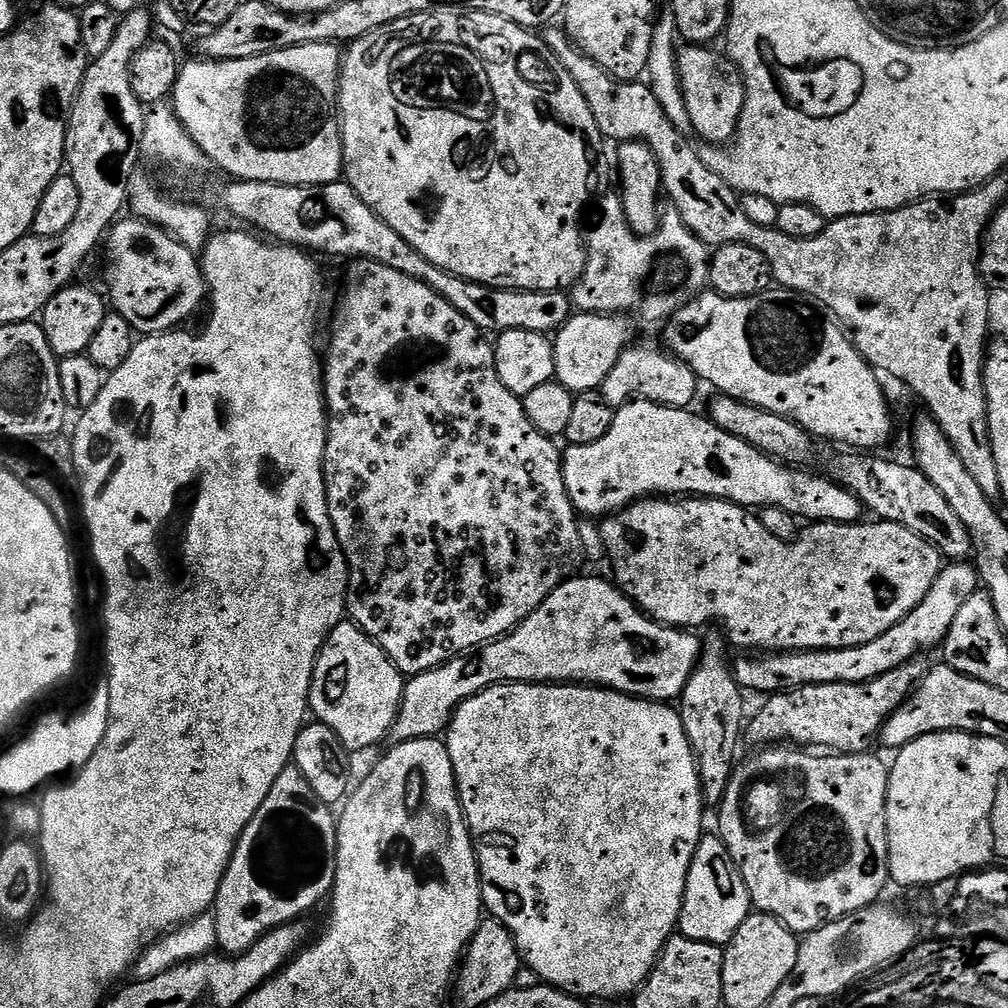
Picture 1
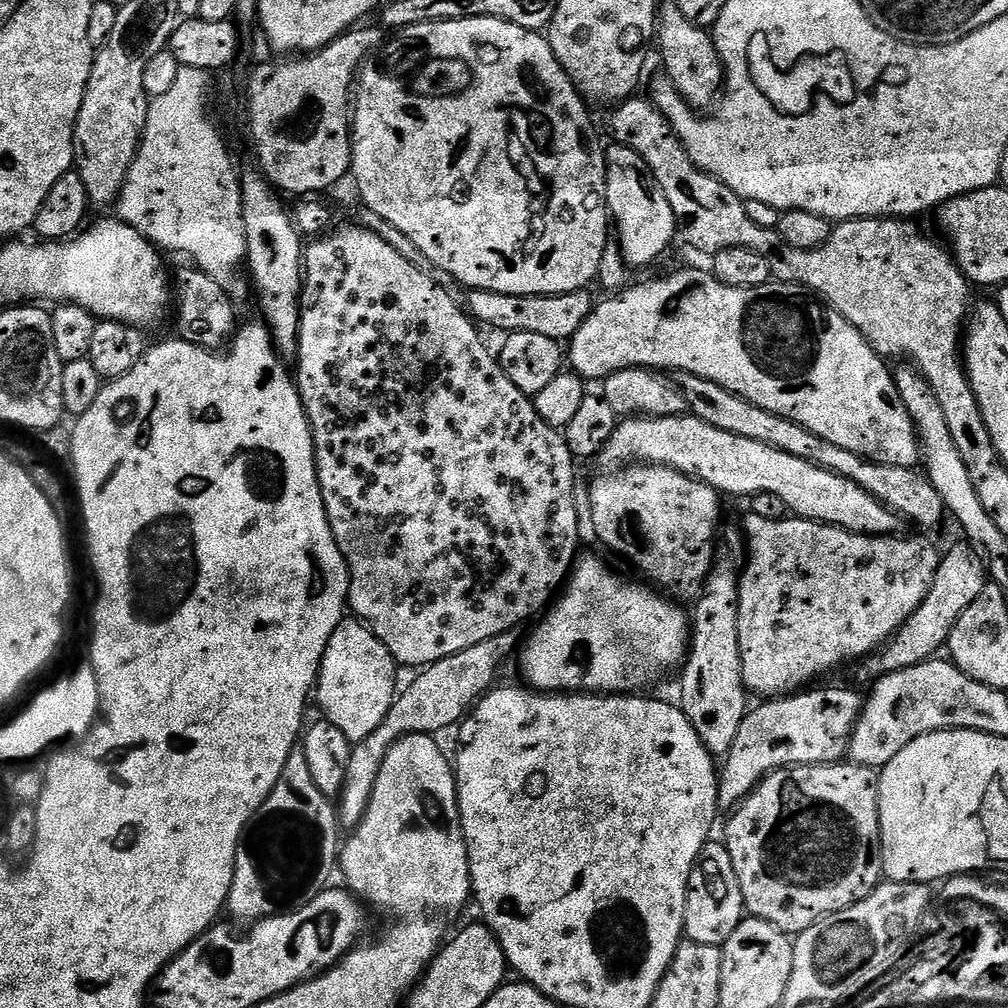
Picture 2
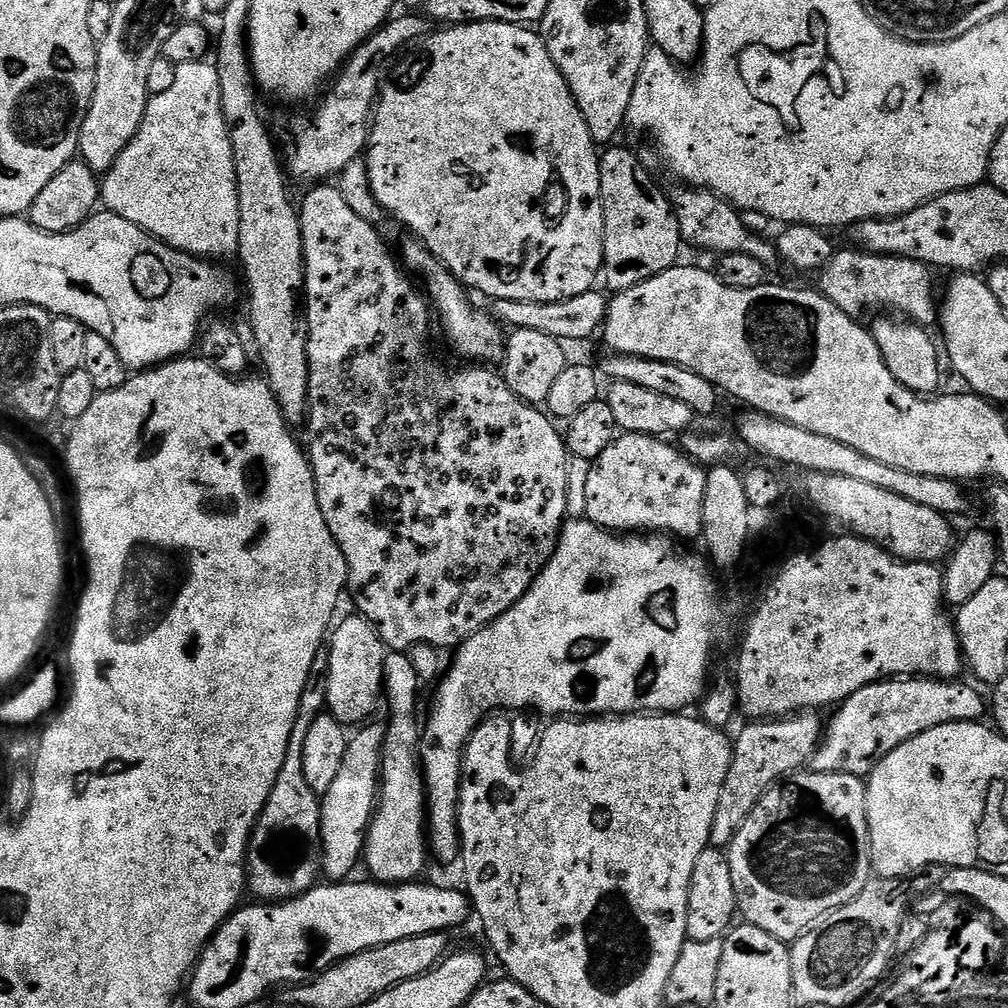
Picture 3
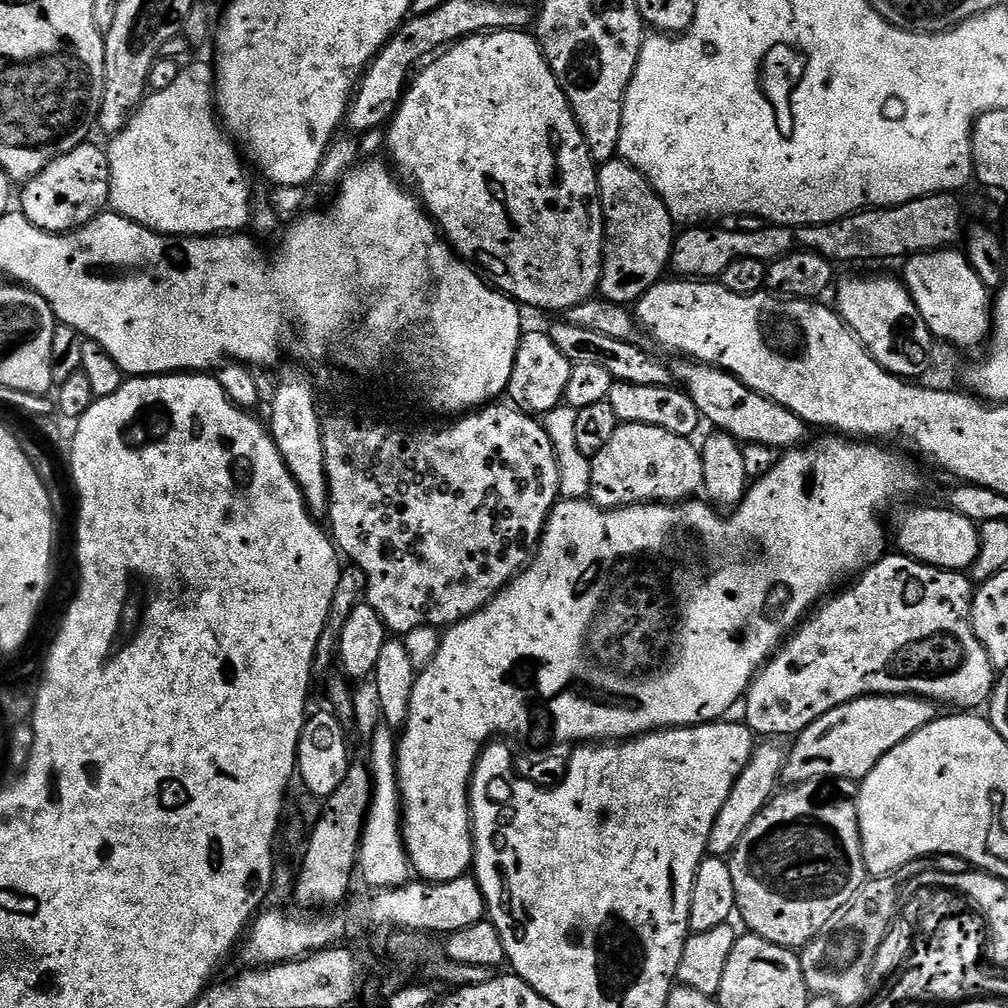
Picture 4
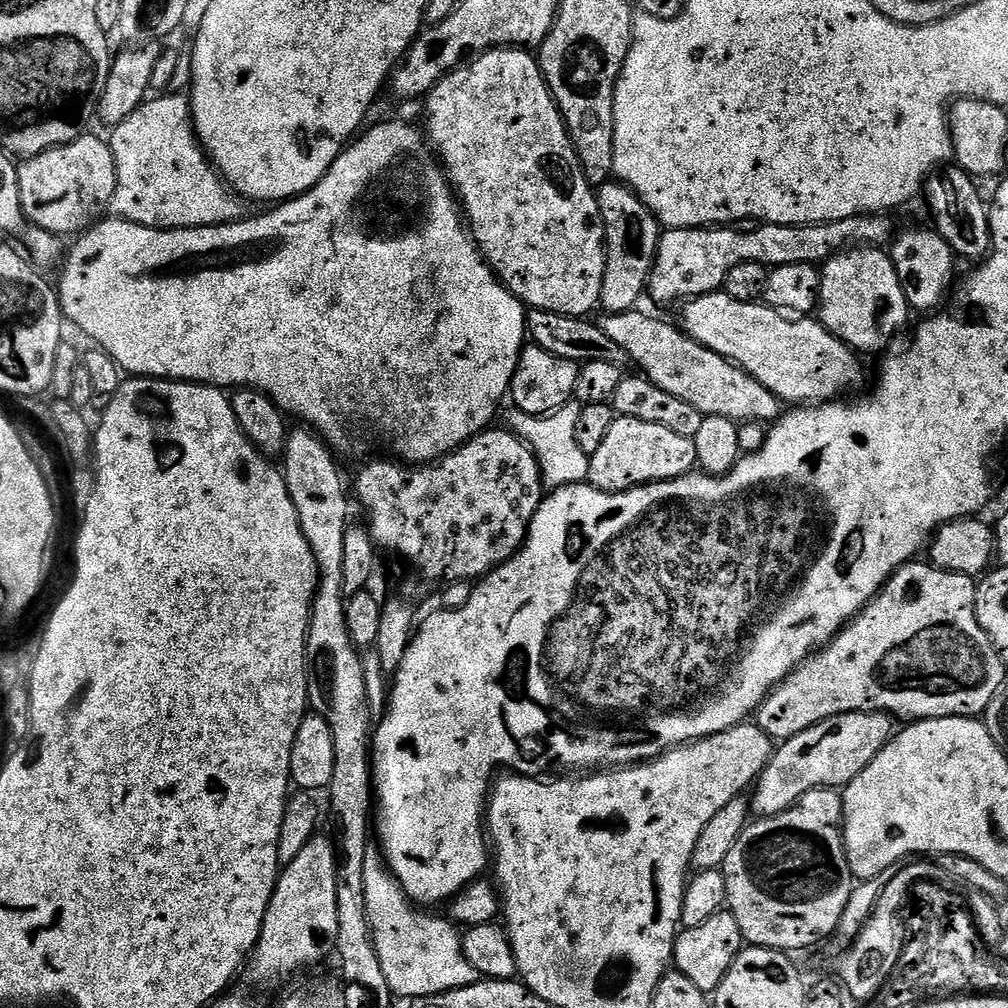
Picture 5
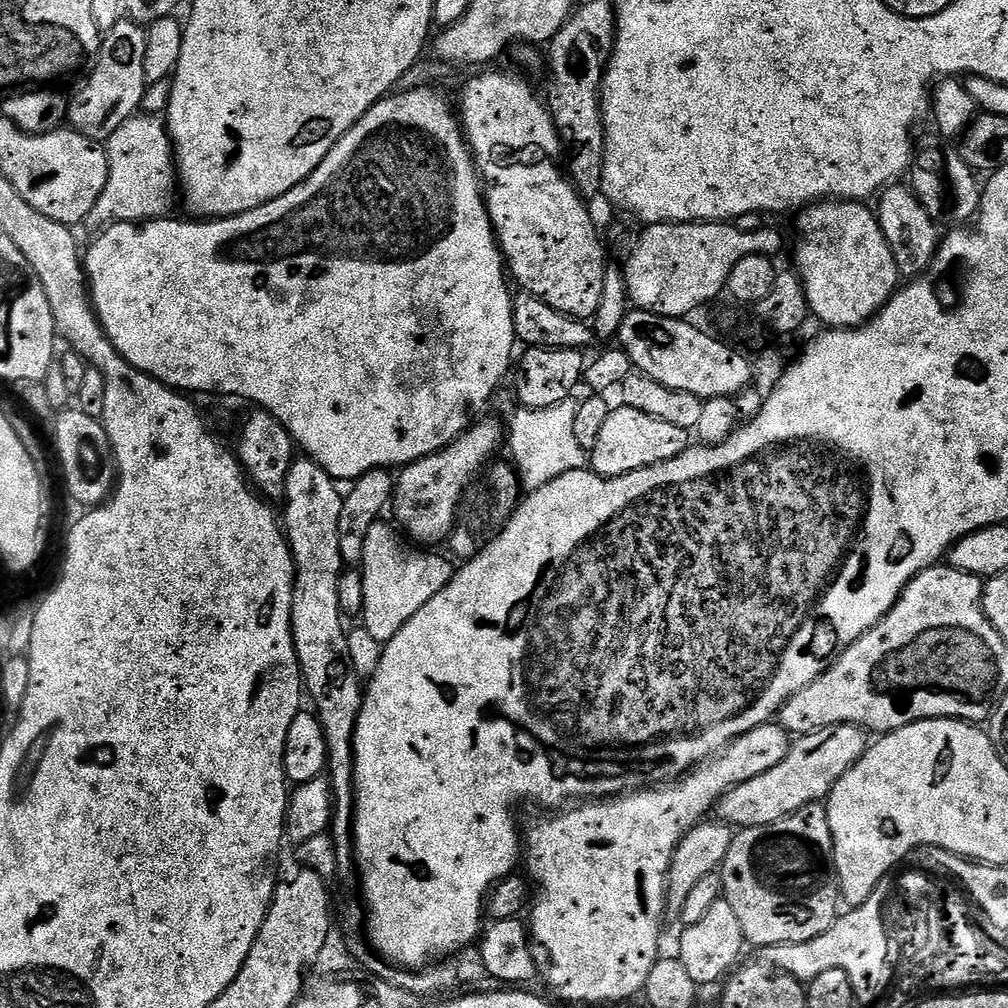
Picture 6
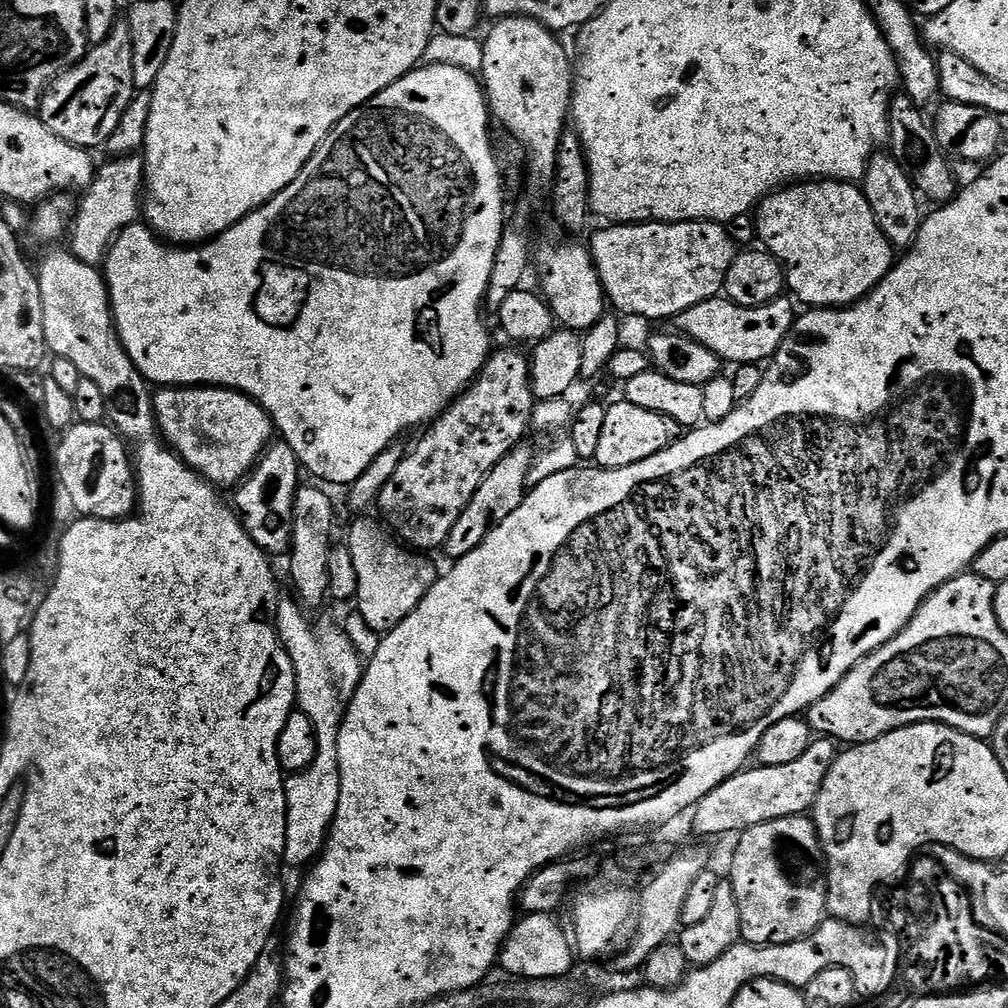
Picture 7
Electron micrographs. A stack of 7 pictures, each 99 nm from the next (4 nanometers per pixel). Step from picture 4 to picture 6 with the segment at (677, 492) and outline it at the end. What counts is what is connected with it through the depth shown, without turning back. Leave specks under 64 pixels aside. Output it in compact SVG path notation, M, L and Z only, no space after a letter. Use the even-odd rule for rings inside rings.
M617 406L609 411L598 434L598 442L594 442L590 453L590 468L599 476L625 476L634 470L649 468L680 456L689 446L689 429L662 422L662 418L650 418L650 414L642 414L642 410Z

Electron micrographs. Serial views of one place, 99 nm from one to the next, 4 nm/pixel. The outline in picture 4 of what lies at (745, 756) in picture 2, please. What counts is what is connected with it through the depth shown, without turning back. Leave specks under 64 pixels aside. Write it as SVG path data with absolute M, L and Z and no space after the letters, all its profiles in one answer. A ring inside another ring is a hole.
M760 742L753 747L752 757L746 770L742 770L742 774L738 774L738 778L730 790L730 798L726 798L722 810L718 810L718 818L714 818L714 826L710 830L708 839L707 855L724 858L733 852L738 846L742 834L746 834L746 830L750 830L750 822L754 822L757 814L776 795L784 774L786 759L785 749L780 749L776 744L779 743Z

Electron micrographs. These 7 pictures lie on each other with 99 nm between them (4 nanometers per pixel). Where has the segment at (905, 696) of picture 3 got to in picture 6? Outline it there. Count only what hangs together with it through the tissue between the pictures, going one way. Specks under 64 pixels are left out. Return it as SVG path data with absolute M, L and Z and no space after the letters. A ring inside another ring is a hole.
M839 724L801 736L774 770L750 778L750 782L736 784L720 799L718 816L723 823L737 829L766 826L794 814L808 804L823 801L833 786L857 764L870 746L865 729L854 724Z

